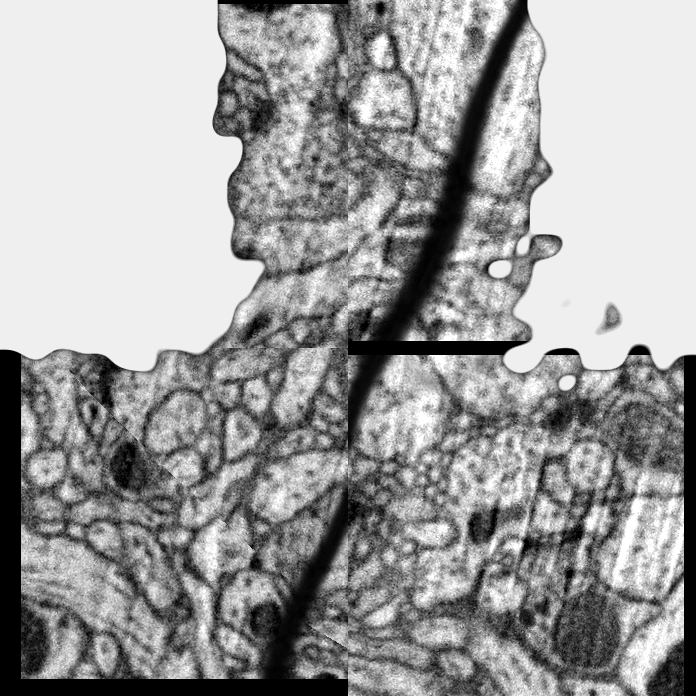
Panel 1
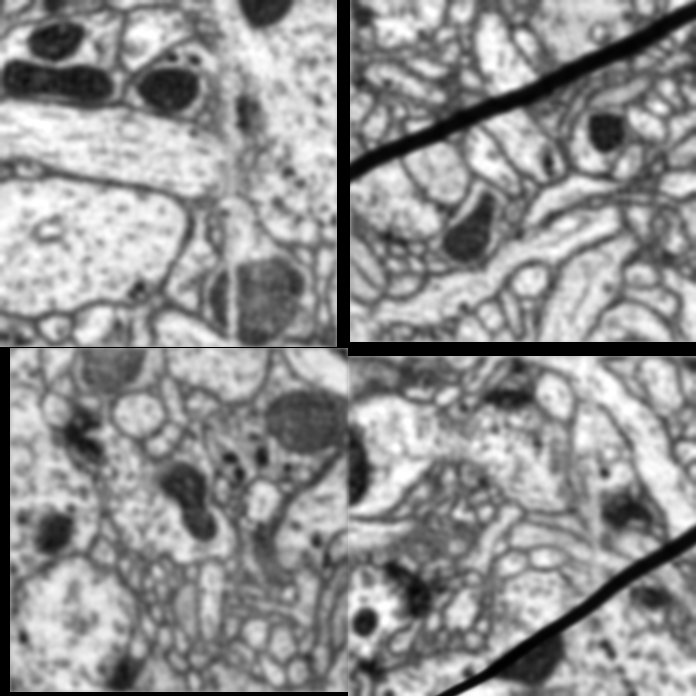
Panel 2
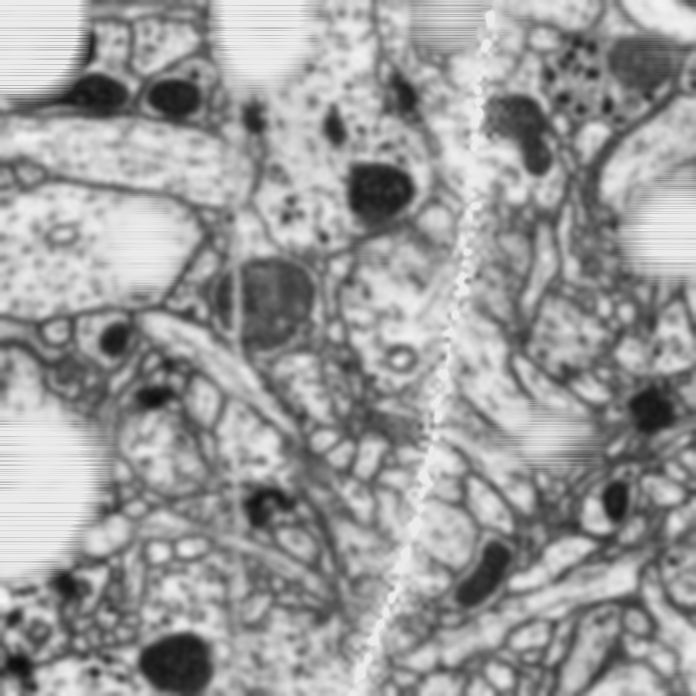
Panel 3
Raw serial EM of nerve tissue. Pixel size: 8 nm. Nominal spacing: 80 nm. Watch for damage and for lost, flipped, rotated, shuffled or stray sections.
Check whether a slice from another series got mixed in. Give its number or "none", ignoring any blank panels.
none

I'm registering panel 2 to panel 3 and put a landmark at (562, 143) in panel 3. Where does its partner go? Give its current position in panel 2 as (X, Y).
(226, 505)

